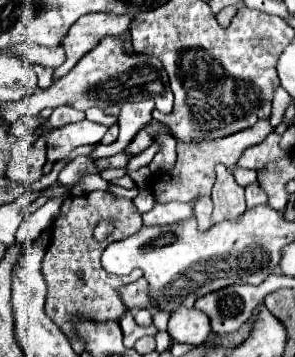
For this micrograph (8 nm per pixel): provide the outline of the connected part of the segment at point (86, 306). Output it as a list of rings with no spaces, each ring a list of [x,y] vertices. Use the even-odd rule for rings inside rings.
[[[93,191],[85,193],[81,197],[67,197],[61,205],[61,211],[57,219],[51,225],[51,243],[43,259],[43,277],[47,281],[47,303],[45,313],[51,317],[55,325],[63,329],[65,335],[69,335],[69,317],[73,313],[81,313],[87,317],[93,317],[97,321],[119,321],[119,317],[125,313],[125,305],[119,299],[119,287],[143,277],[143,272],[135,269],[129,275],[109,275],[101,267],[101,253],[113,239],[125,239],[133,233],[137,233],[143,227],[141,213],[135,209],[135,205],[129,199],[117,199],[107,191]],[[103,215],[113,217],[113,233],[107,235],[103,241],[95,241],[93,229],[103,221]],[[77,271],[85,273],[85,279],[77,279]]]

